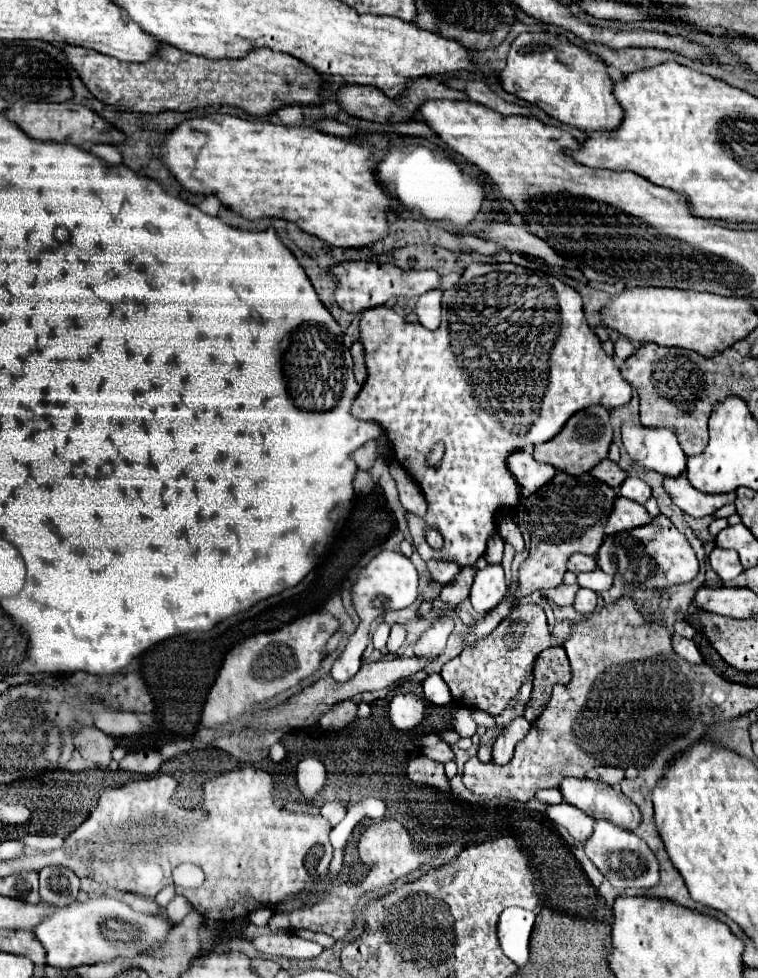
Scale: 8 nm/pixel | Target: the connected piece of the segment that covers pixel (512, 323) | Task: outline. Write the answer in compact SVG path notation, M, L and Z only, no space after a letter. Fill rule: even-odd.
M495 263L489 267L487 265L471 265L469 269L465 269L465 273L457 281L457 285L453 289L443 291L443 315L441 315L439 329L427 331L421 325L407 323L399 313L395 313L389 307L373 307L373 309L367 309L361 313L359 341L365 349L367 381L353 401L351 415L355 419L373 421L373 423L381 425L383 433L387 435L387 439L395 451L395 457L399 459L403 469L417 481L419 489L423 491L423 497L427 501L427 513L425 513L425 517L413 517L413 513L407 513L407 525L409 525L409 533L413 537L415 549L425 559L443 559L443 561L453 561L457 565L473 565L479 557L483 557L485 547L487 547L487 539L495 529L495 511L499 507L517 505L517 501L519 501L519 485L505 465L505 459L509 457L509 453L523 449L527 445L539 445L539 443L553 439L561 431L565 421L573 413L577 413L579 409L585 409L591 405L603 405L605 409L613 409L613 407L627 405L631 399L629 383L621 377L619 369L613 365L613 359L601 349L599 337L595 335L595 331L587 325L587 321L583 317L581 295L575 289L571 289L569 285L561 283L557 277L551 277L547 273L541 273L541 271L531 271L531 269L513 265L513 263ZM439 441L445 443L445 457L443 457L441 465L437 469L433 469L425 463L425 457L433 449L433 445ZM425 527L435 527L441 531L441 535L445 539L445 545L441 549L431 549L425 543L425 537L423 537Z

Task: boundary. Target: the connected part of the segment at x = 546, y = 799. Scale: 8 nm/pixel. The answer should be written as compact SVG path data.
M545 789L545 791L539 791L539 793L537 793L537 799L543 801L543 803L561 803L561 801L563 801L559 789Z

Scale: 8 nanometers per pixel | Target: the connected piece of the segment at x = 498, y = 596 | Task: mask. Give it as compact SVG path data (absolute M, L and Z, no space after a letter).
M485 565L483 569L479 569L469 599L473 609L479 615L485 615L487 611L491 611L491 607L495 607L507 593L507 583L503 577L503 567L501 565Z

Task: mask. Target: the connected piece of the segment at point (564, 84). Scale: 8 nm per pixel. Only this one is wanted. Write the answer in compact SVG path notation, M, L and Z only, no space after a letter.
M533 31L533 33L521 33L513 39L511 49L507 53L507 65L501 73L501 85L507 93L517 95L519 99L525 99L537 107L541 107L547 115L559 119L565 125L571 125L579 131L601 131L609 133L619 127L623 121L623 107L619 107L615 95L613 95L613 81L607 73L607 65L587 49L581 49L573 43L561 41L559 37L547 33L547 31Z

